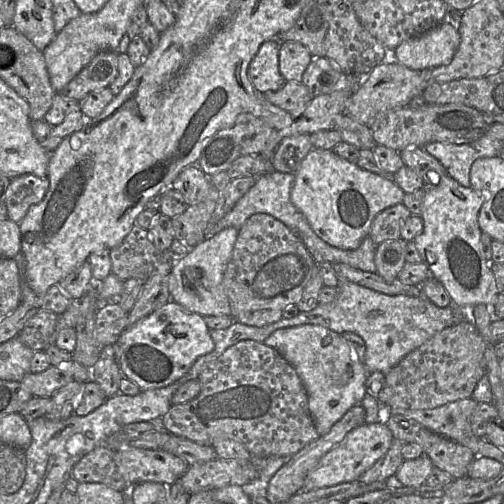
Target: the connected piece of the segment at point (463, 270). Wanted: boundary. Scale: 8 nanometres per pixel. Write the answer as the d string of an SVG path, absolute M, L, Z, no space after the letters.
M446 174L436 187L424 187L421 218L424 223L423 232L413 242L422 262L426 263L430 276L438 280L451 297L452 304L457 308L470 308L476 304L491 306L498 294L496 281L491 270L491 263L484 255L478 224L478 213L483 198L471 187L464 187Z

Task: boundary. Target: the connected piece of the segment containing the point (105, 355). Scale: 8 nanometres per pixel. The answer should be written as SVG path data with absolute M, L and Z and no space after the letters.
M114 345L104 347L100 353L100 358L89 370L91 371L91 381L99 384L107 398L119 393L123 373L115 358Z

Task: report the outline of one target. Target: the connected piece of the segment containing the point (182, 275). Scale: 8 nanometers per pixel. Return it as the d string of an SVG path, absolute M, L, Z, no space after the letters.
M224 228L192 247L186 255L175 257L169 276L171 300L202 316L232 316L228 298L223 289L223 277L232 257L237 236L237 228Z

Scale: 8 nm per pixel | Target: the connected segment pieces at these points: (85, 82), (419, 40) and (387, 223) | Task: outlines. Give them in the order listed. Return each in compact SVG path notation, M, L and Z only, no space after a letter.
M101 51L59 94L81 101L90 92L108 87L118 74L118 52Z
M446 20L429 31L407 39L393 51L393 59L416 71L448 65L460 44L456 22Z
M403 203L383 210L374 218L369 237L375 245L388 239L401 238L401 227L410 216L412 214Z

